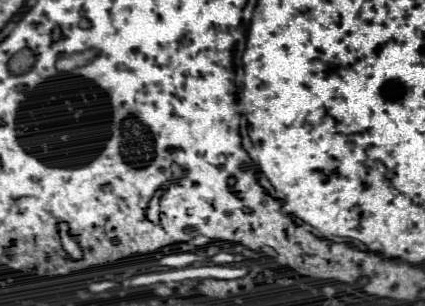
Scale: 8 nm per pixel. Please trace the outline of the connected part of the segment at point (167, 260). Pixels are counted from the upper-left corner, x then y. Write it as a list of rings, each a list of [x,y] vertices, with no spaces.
[[[172,253],[172,255],[166,255],[158,261],[158,265],[162,267],[168,267],[168,269],[180,269],[180,267],[188,267],[192,263],[196,263],[198,257],[194,253]]]

